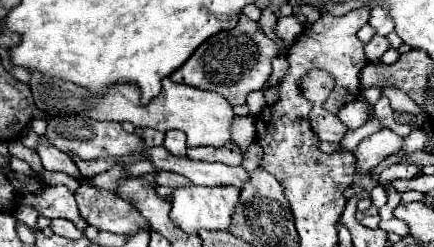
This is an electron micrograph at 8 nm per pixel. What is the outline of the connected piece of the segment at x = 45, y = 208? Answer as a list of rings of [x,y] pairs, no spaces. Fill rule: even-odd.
[[[66,185],[44,187],[42,193],[38,193],[38,195],[34,195],[34,193],[22,195],[22,197],[18,197],[18,203],[34,207],[40,215],[44,215],[48,219],[64,217],[64,219],[70,219],[80,231],[86,229],[86,221],[80,217],[74,195],[70,193],[70,189]]]

